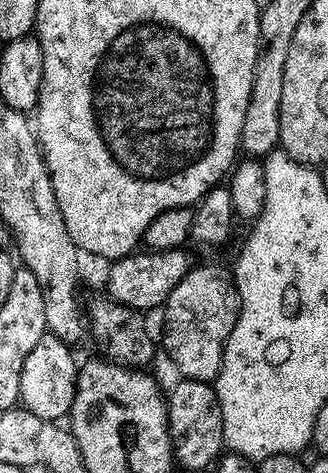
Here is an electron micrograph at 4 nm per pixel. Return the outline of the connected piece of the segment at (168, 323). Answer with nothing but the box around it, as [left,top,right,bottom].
[161,263,239,381]

